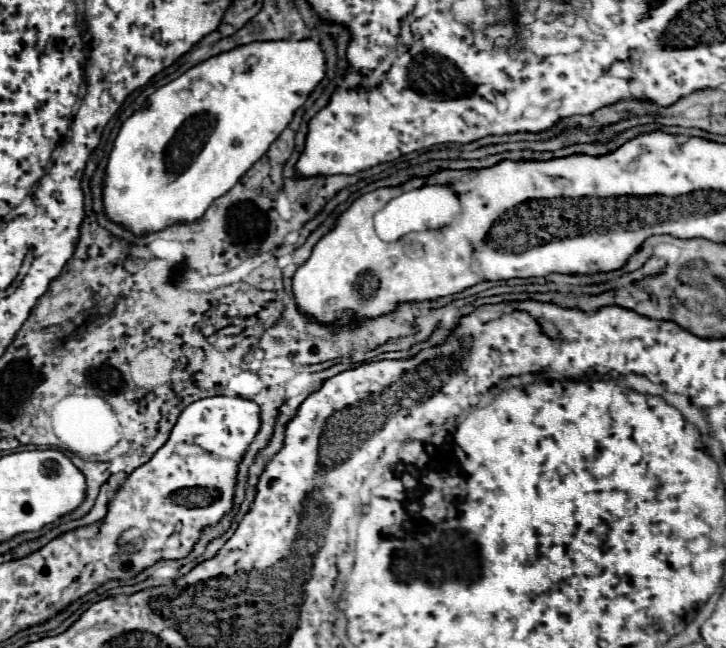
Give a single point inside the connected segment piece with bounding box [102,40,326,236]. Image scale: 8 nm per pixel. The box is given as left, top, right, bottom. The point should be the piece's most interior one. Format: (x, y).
(200, 133)

